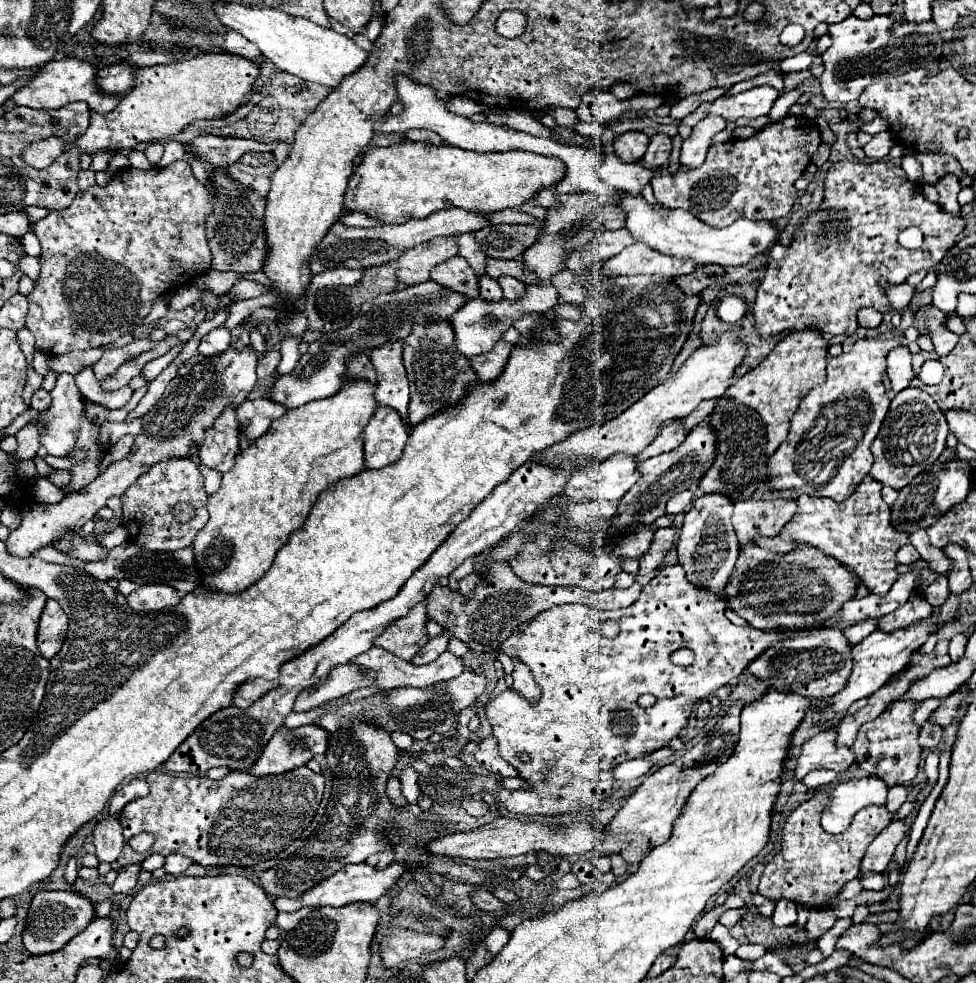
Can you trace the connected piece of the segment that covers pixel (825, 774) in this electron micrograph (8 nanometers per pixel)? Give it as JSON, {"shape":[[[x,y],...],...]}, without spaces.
{"shape":[[[811,770],[801,782],[809,788],[809,790],[817,790],[821,786],[827,786],[831,782],[835,782],[839,778],[837,772],[831,772],[831,770]]]}

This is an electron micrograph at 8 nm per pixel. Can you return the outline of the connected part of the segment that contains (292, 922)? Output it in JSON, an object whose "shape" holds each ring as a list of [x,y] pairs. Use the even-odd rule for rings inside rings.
{"shape":[[[301,908],[301,910],[289,912],[289,914],[279,912],[279,914],[277,914],[277,926],[279,926],[281,930],[291,930],[293,926],[297,926],[297,922],[299,922],[307,912],[309,912],[309,908]]]}

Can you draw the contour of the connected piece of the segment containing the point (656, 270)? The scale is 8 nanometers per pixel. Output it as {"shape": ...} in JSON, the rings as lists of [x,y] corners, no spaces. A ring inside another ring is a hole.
{"shape":[[[643,242],[627,246],[621,254],[613,256],[605,264],[605,274],[609,276],[639,276],[639,274],[691,274],[699,264],[691,258],[671,258],[659,250],[651,250]]]}

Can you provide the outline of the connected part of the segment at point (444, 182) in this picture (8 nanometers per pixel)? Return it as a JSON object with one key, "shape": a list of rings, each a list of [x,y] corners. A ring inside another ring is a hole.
{"shape":[[[399,142],[387,148],[371,148],[365,160],[355,168],[345,194],[345,206],[351,212],[365,212],[383,224],[403,224],[409,218],[427,218],[445,208],[463,208],[467,212],[497,212],[521,206],[531,200],[539,190],[553,188],[565,174],[565,166],[555,156],[533,154],[525,150],[509,152],[471,152],[455,146],[433,146],[423,142]]]}

